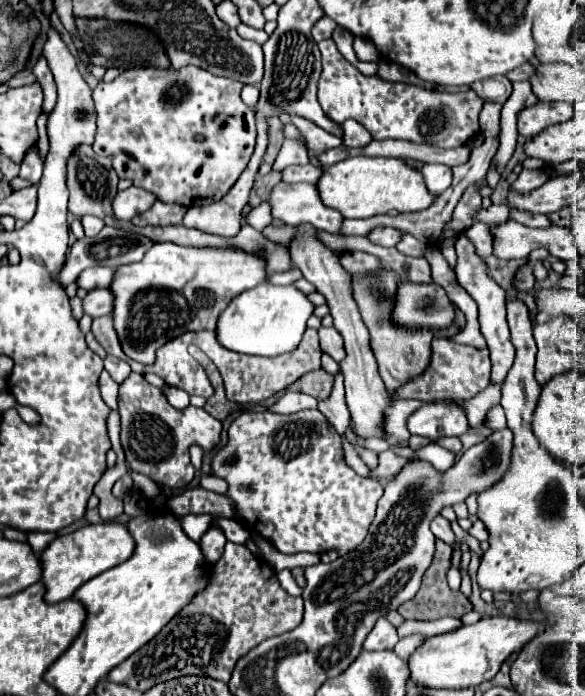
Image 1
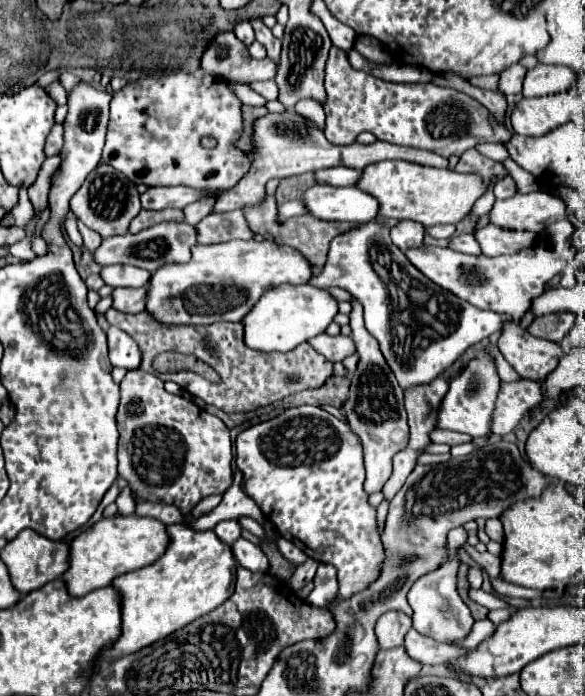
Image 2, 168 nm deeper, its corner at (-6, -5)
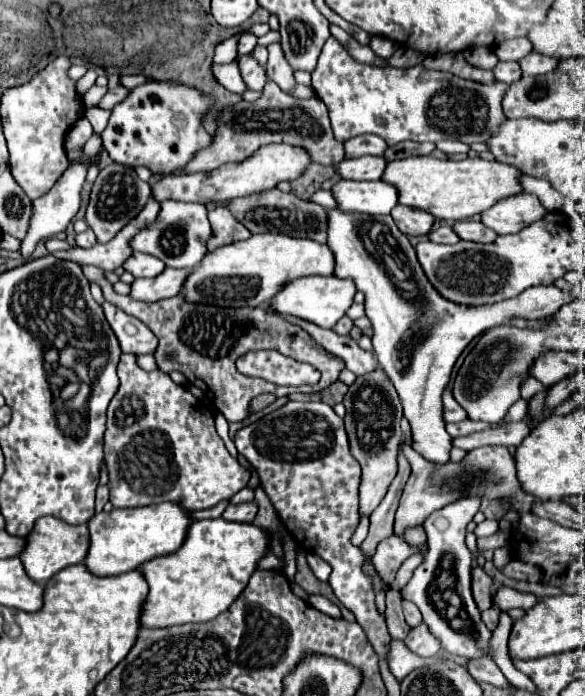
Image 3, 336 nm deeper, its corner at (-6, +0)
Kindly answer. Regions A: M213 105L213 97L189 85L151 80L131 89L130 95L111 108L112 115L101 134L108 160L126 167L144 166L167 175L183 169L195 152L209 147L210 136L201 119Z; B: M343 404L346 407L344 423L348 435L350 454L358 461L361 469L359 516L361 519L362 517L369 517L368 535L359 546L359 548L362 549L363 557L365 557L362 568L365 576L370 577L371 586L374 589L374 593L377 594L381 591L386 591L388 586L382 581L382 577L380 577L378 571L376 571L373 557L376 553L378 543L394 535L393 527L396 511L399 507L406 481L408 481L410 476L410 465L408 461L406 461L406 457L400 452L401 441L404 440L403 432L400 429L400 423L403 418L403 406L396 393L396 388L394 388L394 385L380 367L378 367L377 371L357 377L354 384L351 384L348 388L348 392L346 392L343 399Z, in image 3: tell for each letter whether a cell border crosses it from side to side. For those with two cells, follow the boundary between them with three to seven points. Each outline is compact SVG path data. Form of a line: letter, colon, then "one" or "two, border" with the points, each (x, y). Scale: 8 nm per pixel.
A: one
B: two, border (400, 452), (397, 455), (397, 471), (387, 488), (387, 492), (369, 517)

